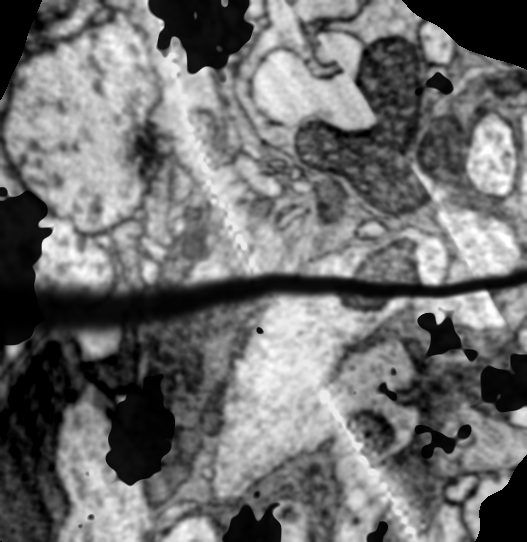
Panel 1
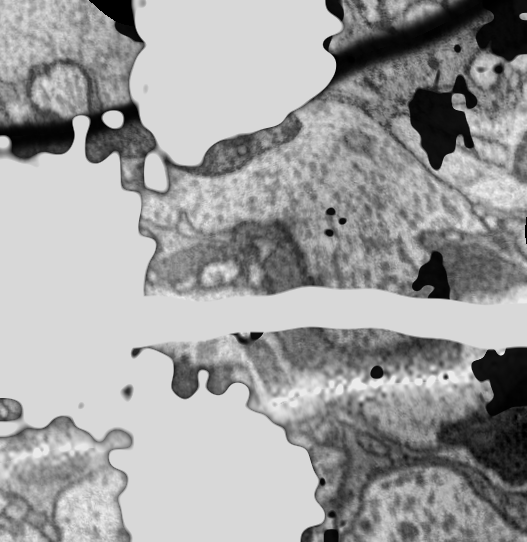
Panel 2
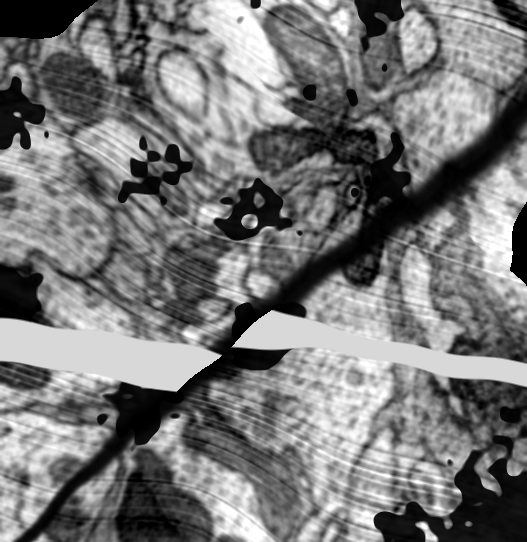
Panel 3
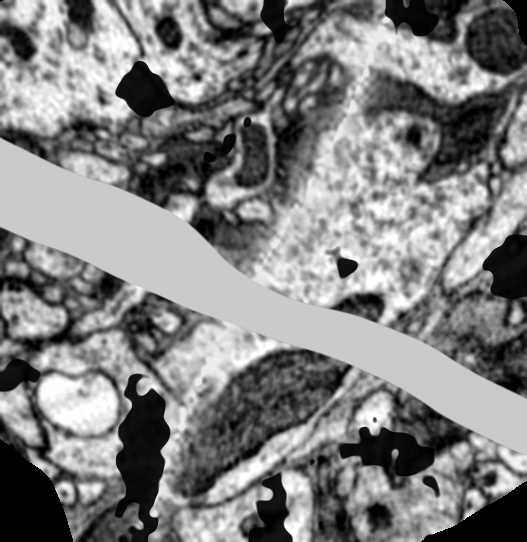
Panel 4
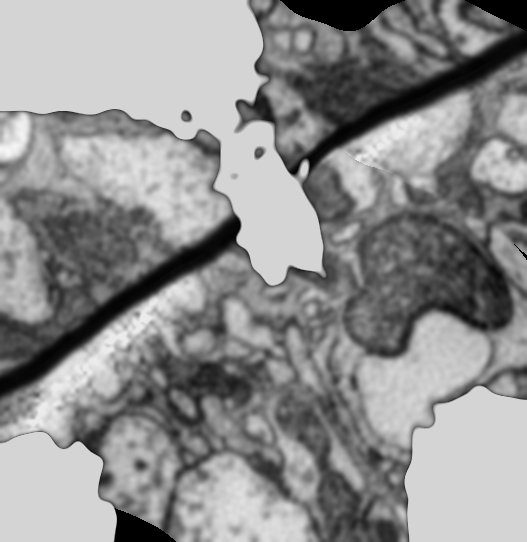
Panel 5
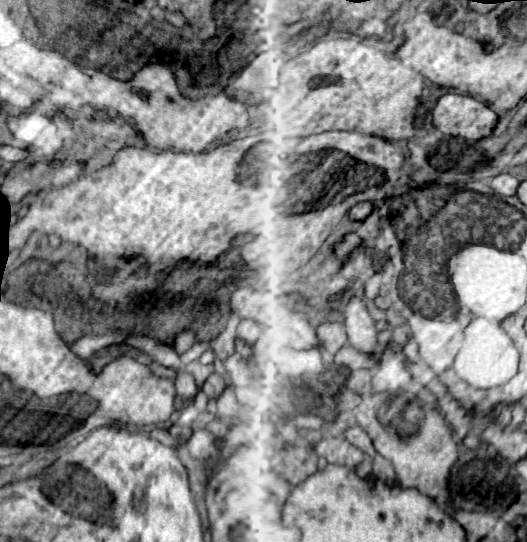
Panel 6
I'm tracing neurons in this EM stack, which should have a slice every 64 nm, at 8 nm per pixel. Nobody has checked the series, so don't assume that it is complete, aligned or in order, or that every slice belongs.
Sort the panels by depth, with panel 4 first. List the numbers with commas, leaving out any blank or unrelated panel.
4, 2, 3, 6, 1, 5

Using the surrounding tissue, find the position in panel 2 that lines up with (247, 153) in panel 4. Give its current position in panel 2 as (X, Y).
(258, 364)

